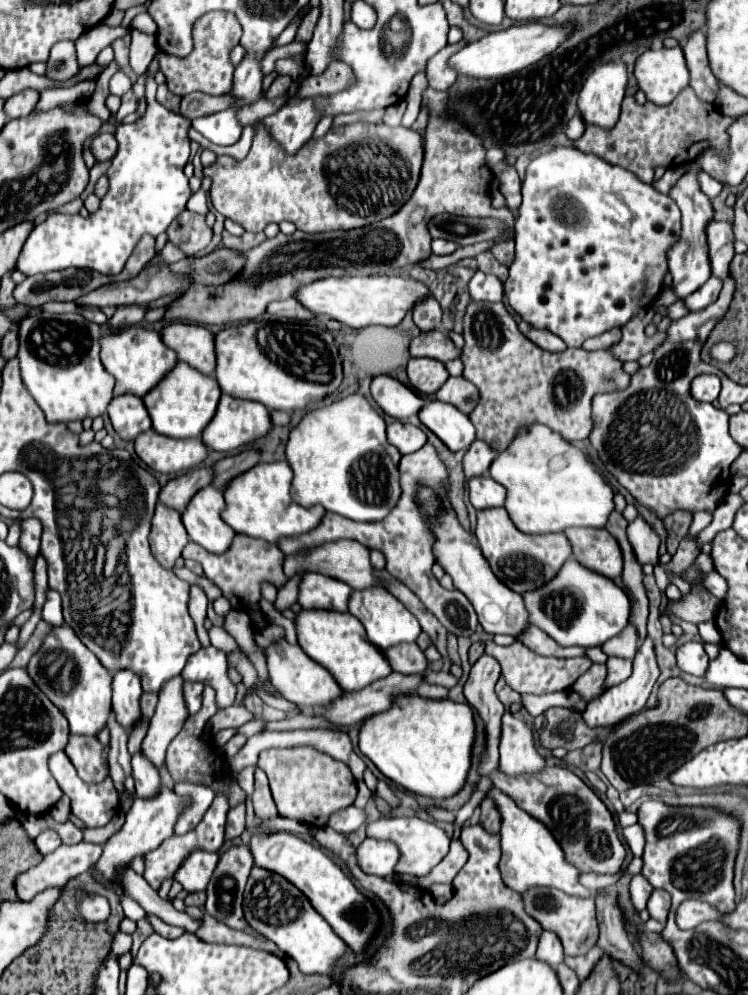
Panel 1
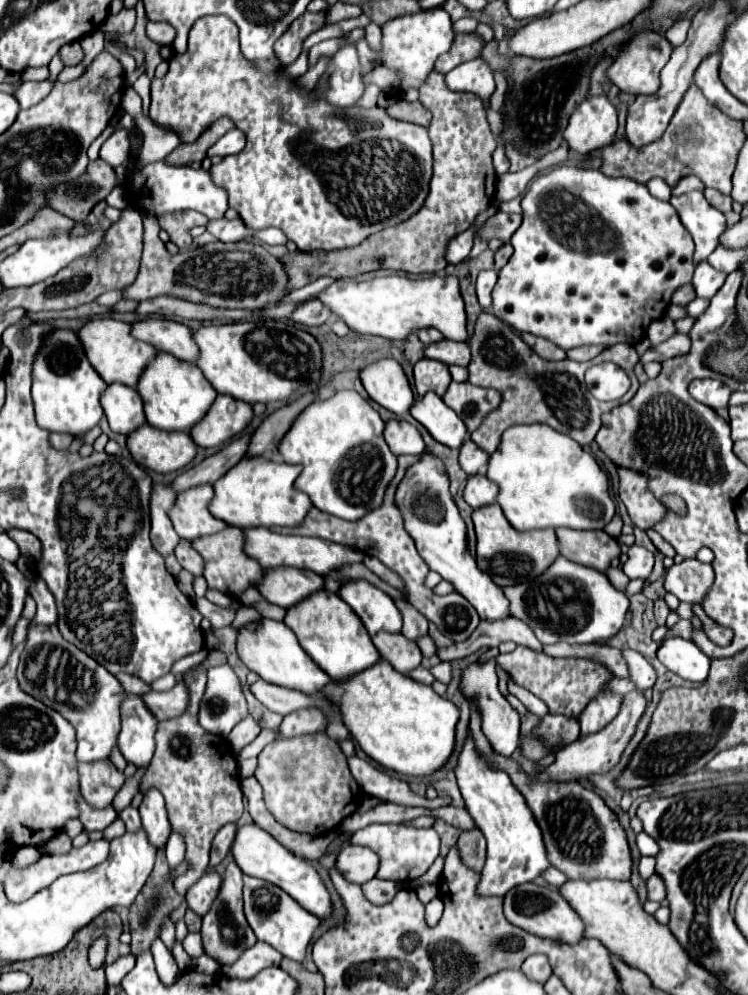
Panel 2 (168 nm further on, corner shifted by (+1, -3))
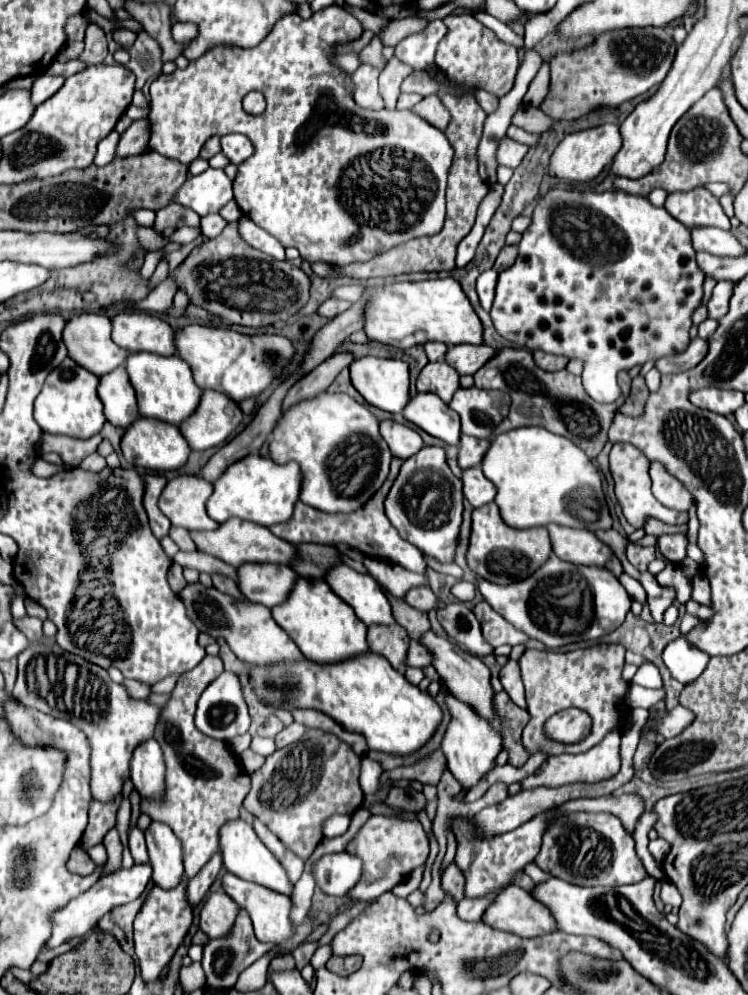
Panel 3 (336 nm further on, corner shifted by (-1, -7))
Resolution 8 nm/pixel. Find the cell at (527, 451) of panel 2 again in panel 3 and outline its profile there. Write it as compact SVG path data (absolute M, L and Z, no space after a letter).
M520 427L512 429L508 433L500 433L494 437L490 449L486 451L482 459L482 471L486 479L490 479L496 487L496 505L500 507L500 515L506 525L514 529L528 529L528 527L540 527L548 523L558 523L566 527L586 527L590 531L598 529L610 529L612 519L604 501L602 507L602 477L598 467L586 457L586 453L576 447L572 441L568 441L562 435L554 435L542 427Z

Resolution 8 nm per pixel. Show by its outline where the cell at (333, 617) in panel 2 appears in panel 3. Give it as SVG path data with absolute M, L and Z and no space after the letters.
M298 577L294 591L290 591L290 599L274 607L272 617L290 635L298 649L316 663L336 663L368 651L366 625L354 615L350 605L332 593L328 583L318 583L318 579Z

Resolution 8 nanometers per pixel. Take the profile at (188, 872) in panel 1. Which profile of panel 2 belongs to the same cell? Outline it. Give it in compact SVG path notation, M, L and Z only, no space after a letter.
M206 871L206 873L186 891L188 907L194 909L198 915L204 915L204 913L210 909L214 897L218 895L220 883L222 883L222 877L220 877L216 871Z

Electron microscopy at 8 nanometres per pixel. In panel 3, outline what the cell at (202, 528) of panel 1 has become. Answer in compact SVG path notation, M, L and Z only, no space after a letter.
M178 475L164 487L158 507L172 521L184 529L208 531L218 523L206 513L206 501L212 495L212 483L198 475Z

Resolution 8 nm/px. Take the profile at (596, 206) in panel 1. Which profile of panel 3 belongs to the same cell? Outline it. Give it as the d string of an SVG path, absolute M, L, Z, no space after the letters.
M550 189L542 199L538 199L538 205L532 215L532 225L528 231L524 231L524 237L520 241L520 251L516 257L516 263L502 271L496 285L496 299L492 305L492 321L496 331L508 339L514 347L522 347L528 351L546 351L552 355L564 355L568 359L580 359L584 363L582 371L582 383L586 393L600 403L612 403L620 397L617 375L620 371L630 371L636 365L644 365L646 361L658 361L666 355L674 355L678 351L684 351L690 345L690 327L692 327L692 313L696 307L700 307L704 297L704 275L698 271L696 265L696 253L692 249L690 231L688 227L682 227L678 219L674 219L670 213L666 213L664 207L654 207L646 197L640 195L628 195L624 191L578 191L578 189Z

